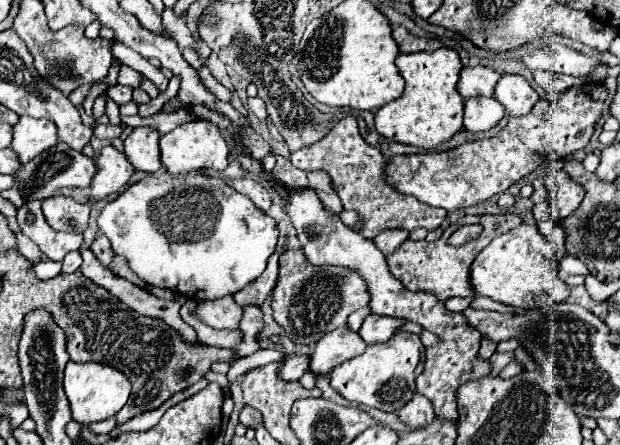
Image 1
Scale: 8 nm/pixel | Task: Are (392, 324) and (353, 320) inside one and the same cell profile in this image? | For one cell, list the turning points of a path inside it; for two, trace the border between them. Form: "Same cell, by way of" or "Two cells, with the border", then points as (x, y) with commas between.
Two cells, with the border (358, 331), (360, 330), (360, 327), (364, 324), (365, 318), (372, 313)

